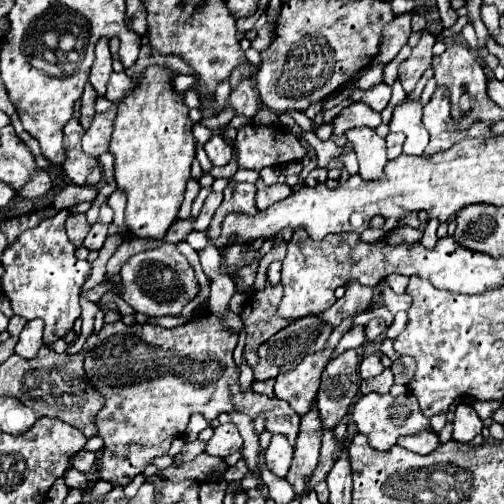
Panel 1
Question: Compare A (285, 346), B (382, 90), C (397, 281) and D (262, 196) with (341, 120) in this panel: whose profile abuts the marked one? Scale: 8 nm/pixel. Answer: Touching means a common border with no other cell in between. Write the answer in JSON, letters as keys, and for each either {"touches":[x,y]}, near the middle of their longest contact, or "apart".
{"A":"apart","B":{"touches":[367,106]},"C":"apart","D":"apart"}

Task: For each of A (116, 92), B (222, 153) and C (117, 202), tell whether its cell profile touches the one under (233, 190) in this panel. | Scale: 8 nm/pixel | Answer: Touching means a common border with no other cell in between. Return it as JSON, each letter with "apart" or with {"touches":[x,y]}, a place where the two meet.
{"A":"apart","B":"apart","C":"apart"}

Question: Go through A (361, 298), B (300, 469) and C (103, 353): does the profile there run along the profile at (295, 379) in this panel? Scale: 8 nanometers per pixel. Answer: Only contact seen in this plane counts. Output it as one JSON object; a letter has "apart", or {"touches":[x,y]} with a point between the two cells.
{"A":{"touches":[342,321]},"B":{"touches":[308,409]},"C":{"touches":[289,405]}}

